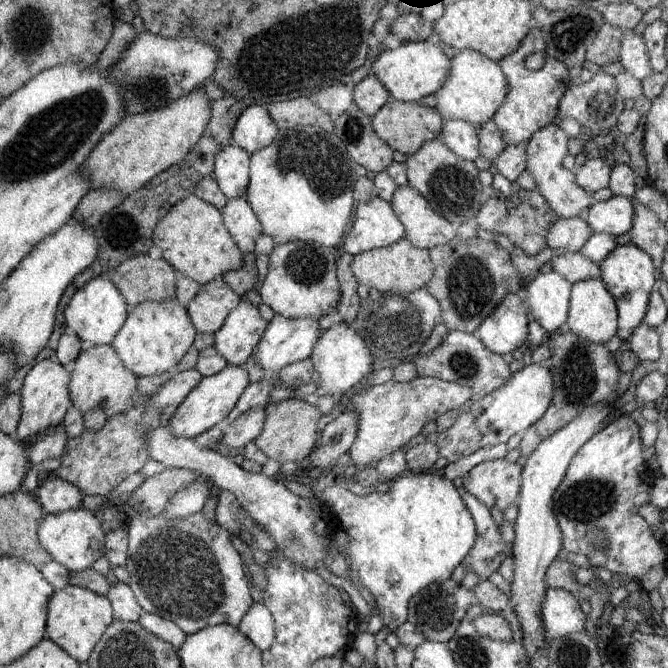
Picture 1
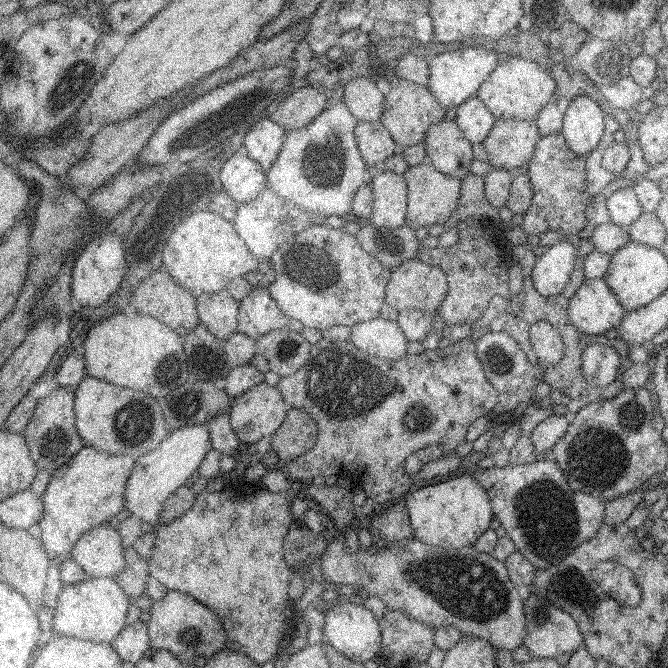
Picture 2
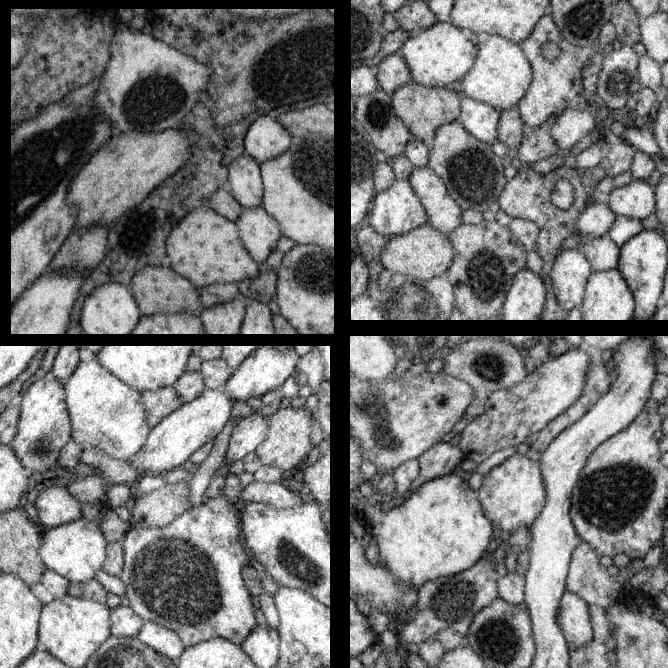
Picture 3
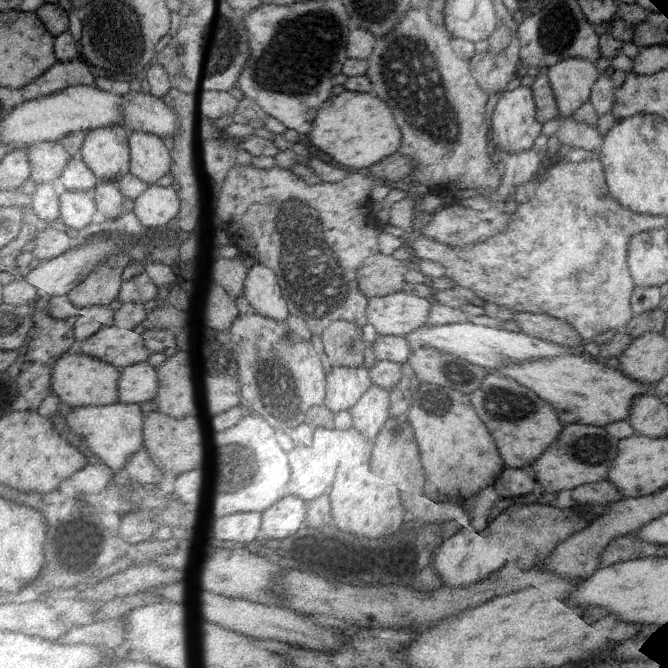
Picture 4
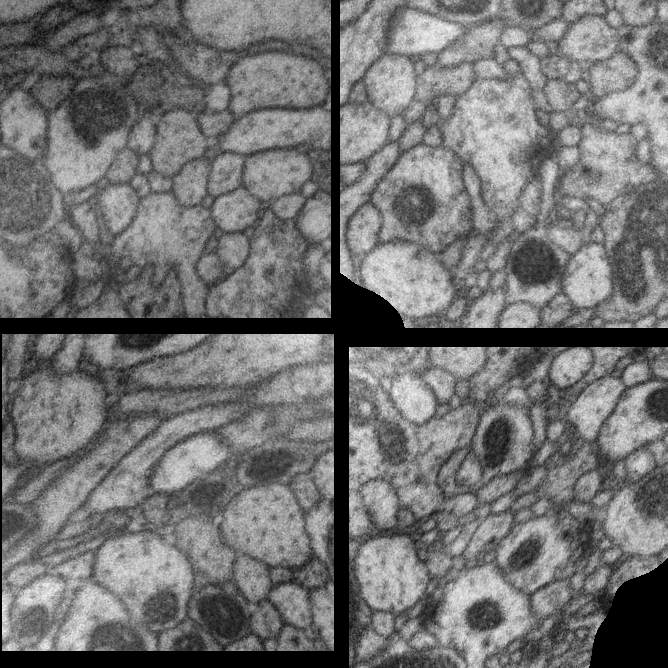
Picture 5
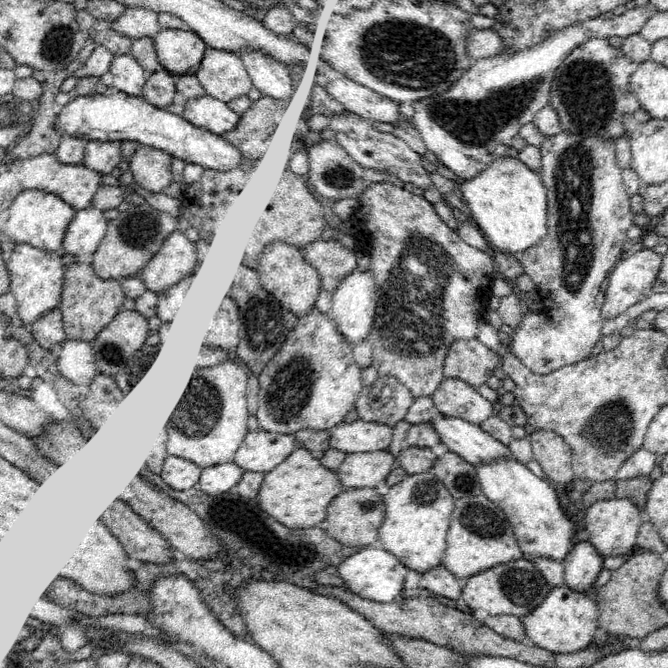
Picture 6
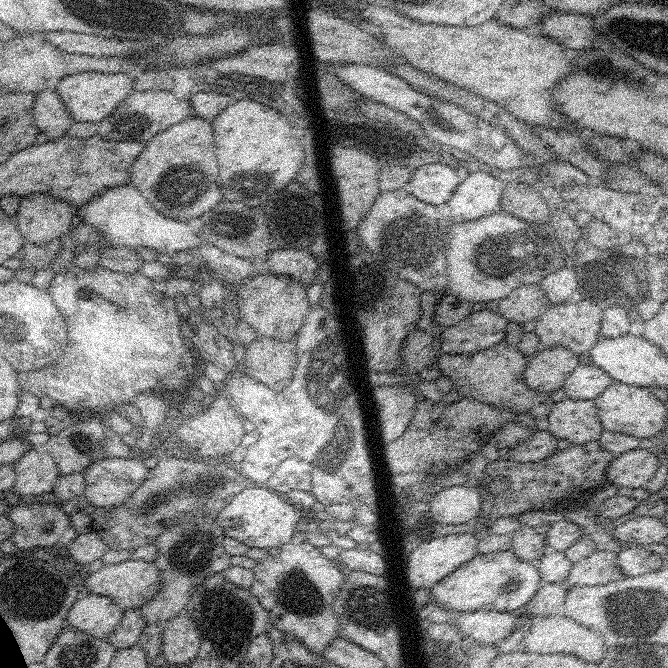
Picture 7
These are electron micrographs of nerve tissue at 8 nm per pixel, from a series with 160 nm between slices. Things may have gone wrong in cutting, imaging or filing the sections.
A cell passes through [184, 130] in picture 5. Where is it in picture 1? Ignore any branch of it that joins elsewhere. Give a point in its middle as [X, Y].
[406, 128]

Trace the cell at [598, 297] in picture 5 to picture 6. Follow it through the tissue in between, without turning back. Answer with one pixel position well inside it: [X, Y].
[631, 279]

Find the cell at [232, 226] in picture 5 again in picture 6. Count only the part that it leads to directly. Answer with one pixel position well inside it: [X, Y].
[77, 183]

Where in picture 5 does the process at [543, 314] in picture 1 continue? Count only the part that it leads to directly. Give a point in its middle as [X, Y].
[572, 364]

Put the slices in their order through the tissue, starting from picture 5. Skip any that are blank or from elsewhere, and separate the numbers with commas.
5, 7, 2, 4, 6, 3, 1

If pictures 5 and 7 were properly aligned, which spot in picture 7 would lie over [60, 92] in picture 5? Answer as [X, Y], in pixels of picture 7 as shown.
[527, 209]

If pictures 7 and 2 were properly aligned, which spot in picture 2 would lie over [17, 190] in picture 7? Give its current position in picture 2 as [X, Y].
[72, 563]

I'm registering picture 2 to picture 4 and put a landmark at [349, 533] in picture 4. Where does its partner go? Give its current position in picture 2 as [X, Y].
[188, 217]

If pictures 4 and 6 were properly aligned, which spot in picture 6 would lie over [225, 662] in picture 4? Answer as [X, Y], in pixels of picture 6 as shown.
[124, 584]

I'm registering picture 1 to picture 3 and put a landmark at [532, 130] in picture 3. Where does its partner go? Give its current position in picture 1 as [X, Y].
[516, 145]

